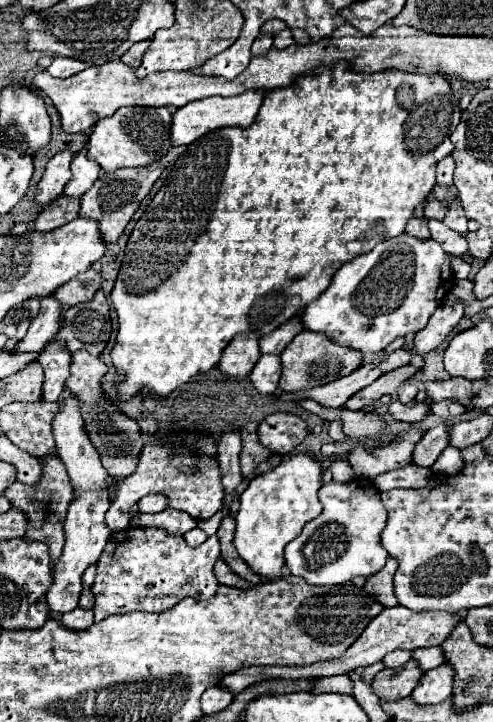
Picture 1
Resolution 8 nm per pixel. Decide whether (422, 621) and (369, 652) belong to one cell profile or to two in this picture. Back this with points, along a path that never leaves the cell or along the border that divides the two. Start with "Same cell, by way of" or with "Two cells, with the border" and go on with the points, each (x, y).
Same cell, by way of (403, 633), (371, 652)

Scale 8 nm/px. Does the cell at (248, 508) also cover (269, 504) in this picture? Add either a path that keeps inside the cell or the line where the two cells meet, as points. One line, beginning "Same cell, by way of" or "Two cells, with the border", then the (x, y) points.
Same cell, by way of (258, 505)

